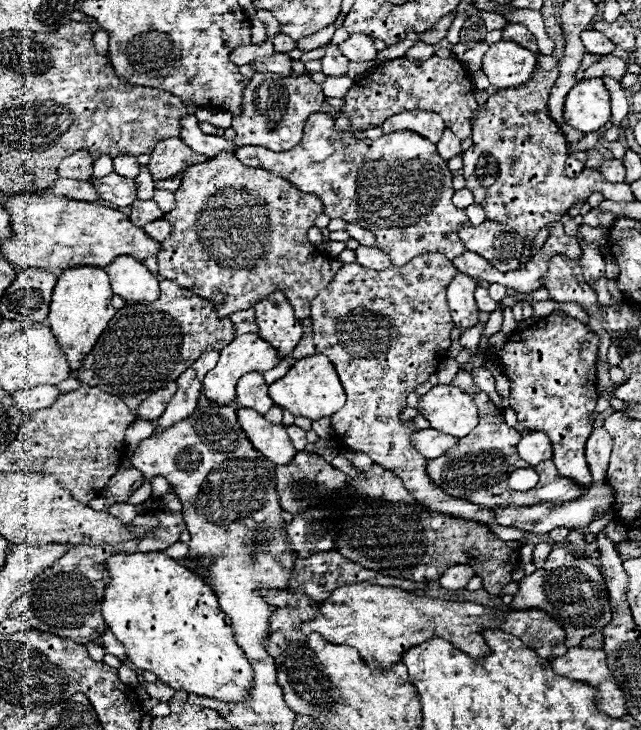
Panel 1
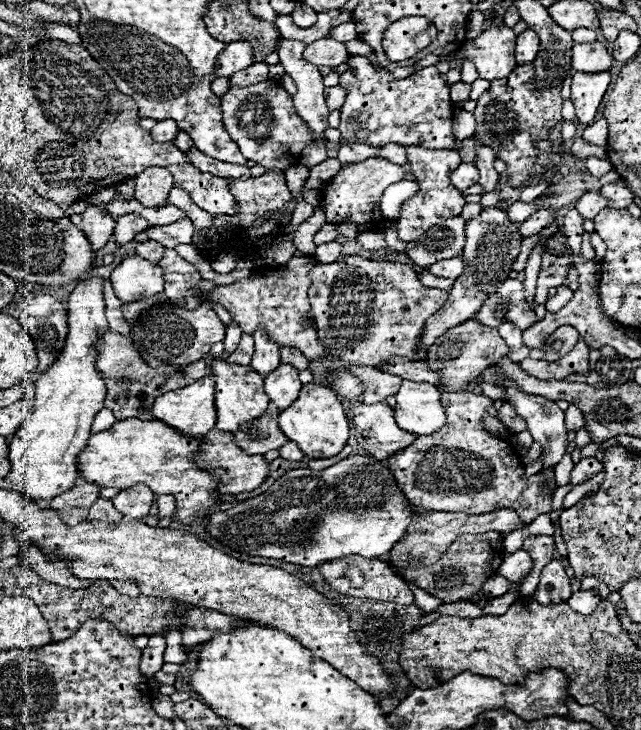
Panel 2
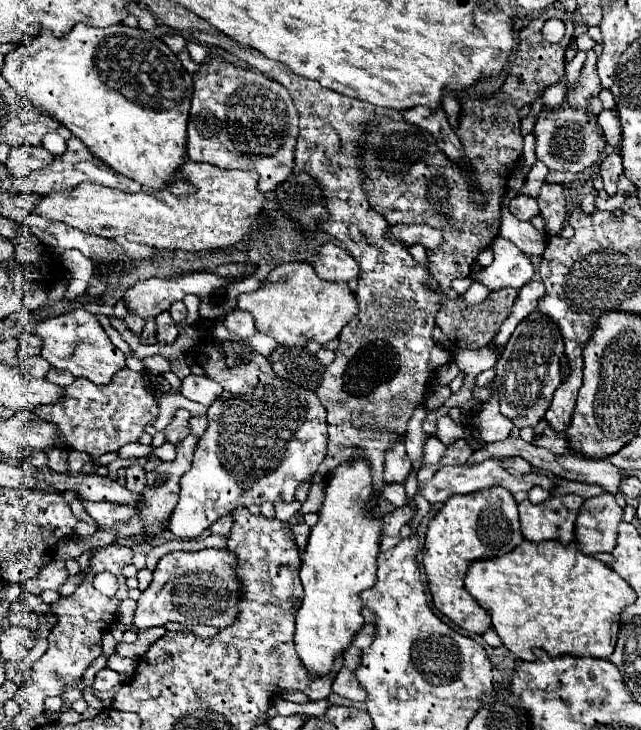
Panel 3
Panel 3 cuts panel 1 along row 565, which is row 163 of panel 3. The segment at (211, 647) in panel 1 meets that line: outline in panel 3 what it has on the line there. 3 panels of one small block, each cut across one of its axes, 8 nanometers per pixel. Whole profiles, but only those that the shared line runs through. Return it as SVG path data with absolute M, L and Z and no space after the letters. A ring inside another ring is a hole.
M78 24L66 36L58 38L50 30L42 30L34 40L20 44L6 56L2 76L40 112L58 120L80 138L94 156L142 186L154 190L164 188L174 180L174 172L184 162L186 122L194 82L180 58L152 32L124 24L114 24L110 28Z

